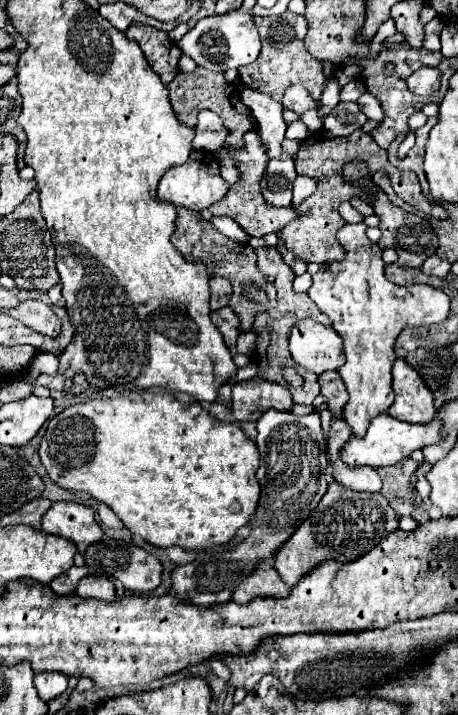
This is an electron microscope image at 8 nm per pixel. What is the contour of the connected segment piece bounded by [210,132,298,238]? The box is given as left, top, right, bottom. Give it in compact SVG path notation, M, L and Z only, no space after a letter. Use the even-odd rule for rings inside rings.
M246 132L244 134L244 150L234 150L234 148L228 148L230 154L234 156L234 160L238 164L244 164L242 166L242 178L230 186L230 192L218 202L218 204L212 204L210 206L210 212L214 216L228 216L232 218L248 236L254 236L254 238L262 238L270 232L280 232L290 220L294 220L298 214L296 210L292 210L290 206L286 208L276 208L276 206L270 206L266 204L266 200L262 198L260 194L260 180L262 180L262 172L264 172L264 162L266 162L266 148L262 146L262 140L260 140L260 134L258 132Z

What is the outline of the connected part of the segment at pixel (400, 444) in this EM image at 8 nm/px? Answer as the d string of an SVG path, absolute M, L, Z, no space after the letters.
M380 414L370 420L368 432L364 436L354 436L354 434L350 436L350 440L340 450L340 460L350 468L370 466L378 470L384 466L394 466L404 458L408 458L414 450L420 450L428 444L436 444L440 440L440 428L442 428L442 422L438 418L434 418L430 424L410 424L410 422L394 420L388 414Z

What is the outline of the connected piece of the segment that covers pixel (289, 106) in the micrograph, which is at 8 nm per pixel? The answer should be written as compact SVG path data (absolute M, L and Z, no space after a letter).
M294 84L294 86L288 86L284 90L284 96L282 96L282 106L286 110L294 110L298 114L304 114L306 110L310 108L320 108L320 102L312 100L312 96L306 92L306 88L302 88L300 84Z

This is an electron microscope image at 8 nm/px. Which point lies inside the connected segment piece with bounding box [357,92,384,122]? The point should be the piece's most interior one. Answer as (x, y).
(369, 104)

